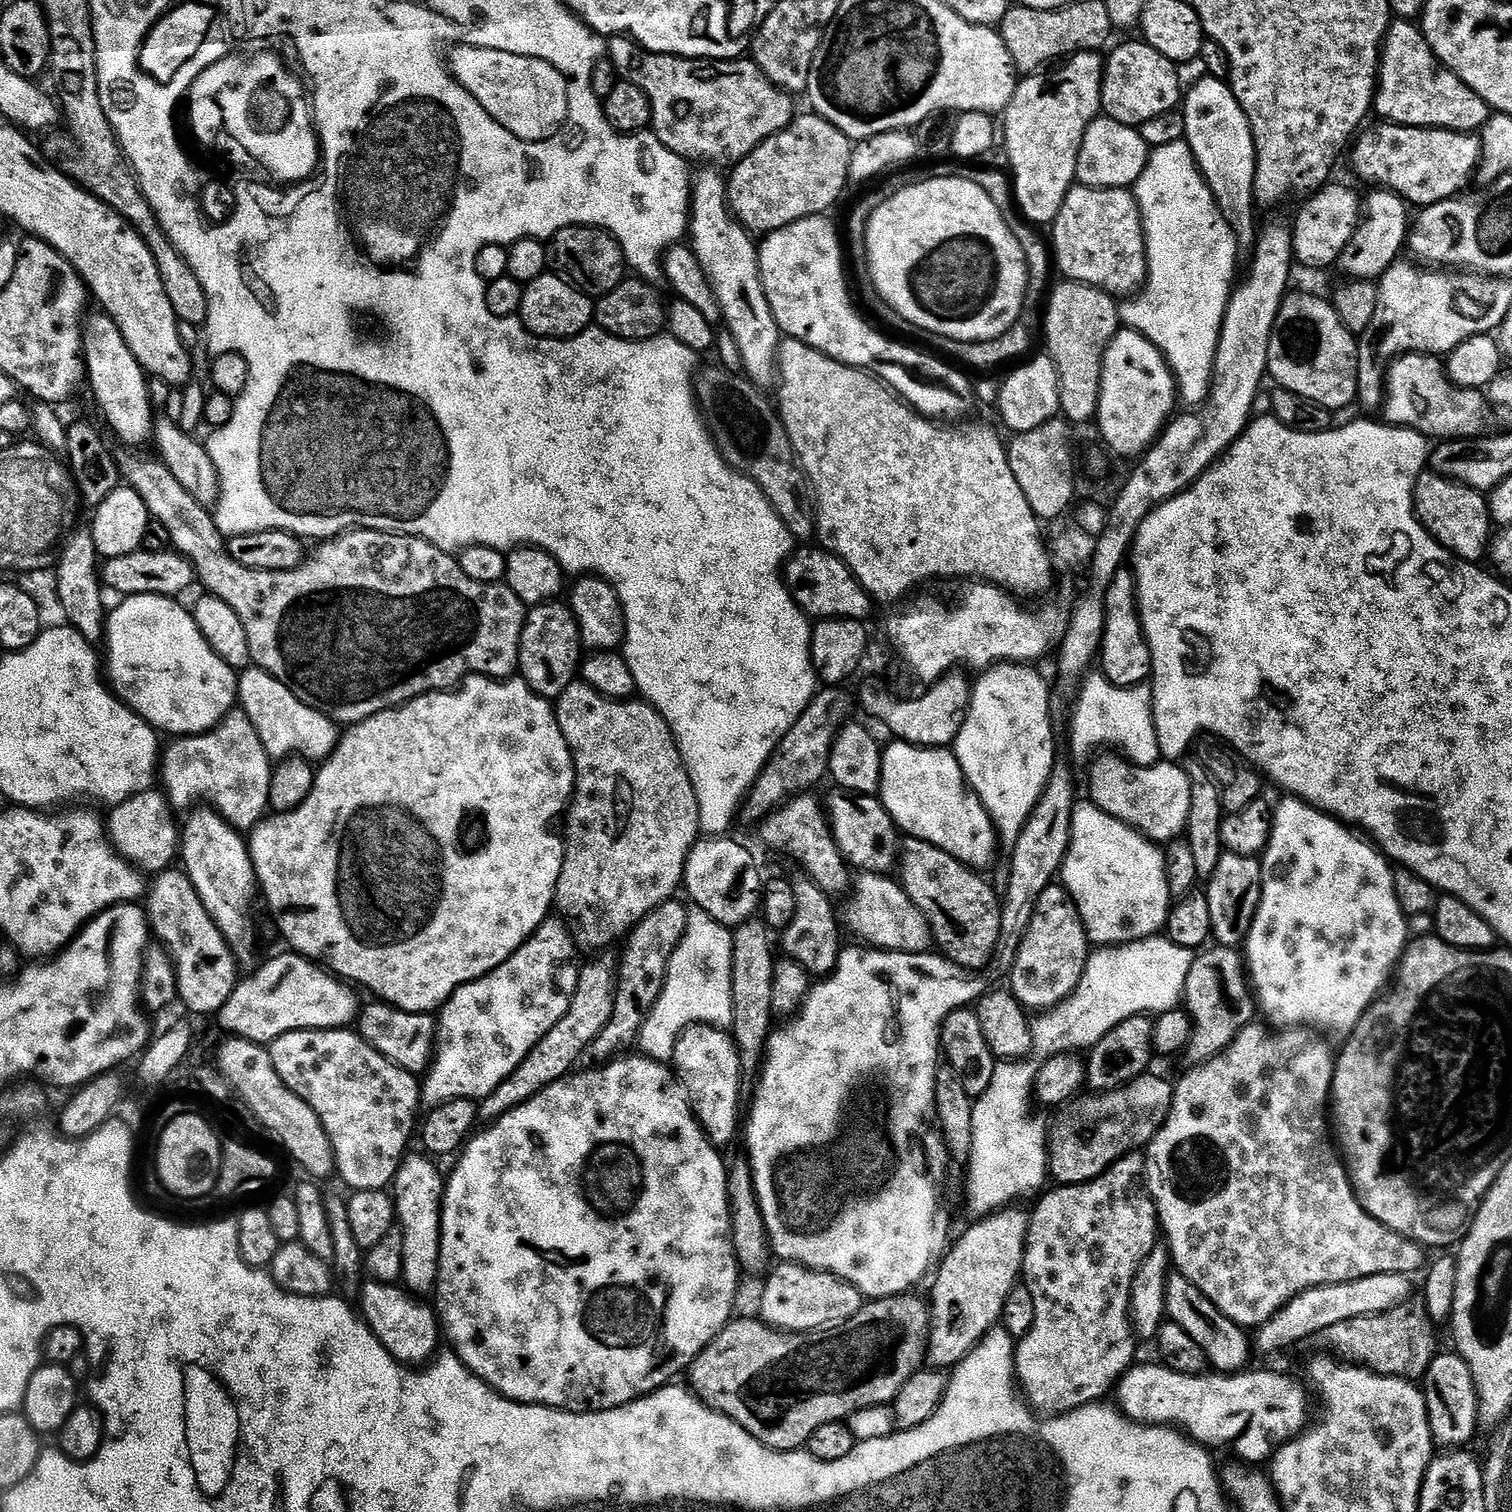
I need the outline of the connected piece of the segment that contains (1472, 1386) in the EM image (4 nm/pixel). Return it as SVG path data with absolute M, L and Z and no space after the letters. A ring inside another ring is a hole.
M1441 1351L1432 1360L1422 1384L1432 1439L1444 1450L1460 1450L1478 1432L1480 1403L1476 1397L1476 1384L1466 1362L1455 1351Z

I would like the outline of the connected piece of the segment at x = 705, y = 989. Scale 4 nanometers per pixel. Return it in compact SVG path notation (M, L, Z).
M689 911L686 934L668 957L668 977L662 994L640 1027L638 1048L643 1055L661 1062L671 1061L678 1038L691 1024L713 1024L721 1030L731 1029L734 1018L732 938L733 933L714 922L710 914Z

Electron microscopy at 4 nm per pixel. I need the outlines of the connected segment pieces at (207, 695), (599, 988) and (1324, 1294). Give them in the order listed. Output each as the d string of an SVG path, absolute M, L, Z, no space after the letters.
M129 596L121 599L119 603L120 605L113 612L111 609L106 616L106 645L108 644L106 676L116 695L125 704L129 705L133 712L140 715L147 724L151 724L153 728L161 733L173 732L171 735L176 738L181 736L202 736L206 732L211 732L213 728L217 728L228 717L228 713L237 707L238 672L237 669L231 668L226 662L222 662L222 658L218 658L218 654L214 654L214 650L206 642L204 635L198 630L195 615L189 609L187 612L182 605L176 604L180 602L166 596Z
M604 954L601 960L596 960L593 964L584 964L580 969L580 984L576 988L576 993L572 996L572 1002L568 1007L566 1015L560 1019L558 1026L546 1034L543 1044L539 1044L533 1052L490 1094L485 1100L479 1101L478 1116L481 1121L491 1122L506 1114L512 1108L516 1108L522 1102L526 1102L534 1094L538 1094L548 1084L560 1079L565 1075L567 1064L572 1064L576 1056L580 1056L589 1051L592 1043L596 1041L596 1036L604 1029L606 1022L614 1014L614 1002L616 1001L616 990L618 987L618 960L612 954Z
M1387 1272L1377 1276L1363 1276L1345 1284L1323 1284L1320 1288L1311 1288L1292 1300L1278 1314L1261 1324L1254 1336L1255 1347L1264 1352L1280 1352L1307 1336L1322 1334L1338 1322L1346 1322L1359 1316L1377 1316L1380 1312L1389 1312L1399 1304L1409 1303L1412 1292L1411 1275L1403 1272Z

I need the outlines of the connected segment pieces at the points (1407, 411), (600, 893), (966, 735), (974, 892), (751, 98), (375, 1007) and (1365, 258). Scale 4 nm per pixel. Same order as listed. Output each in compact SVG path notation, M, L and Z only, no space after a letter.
M1427 354L1401 356L1392 361L1386 376L1389 381L1400 380L1396 384L1397 425L1412 428L1429 438L1476 438L1485 431L1485 393L1474 388L1460 388L1452 383L1441 357Z
M573 682L570 686L566 686L563 694L554 701L554 711L556 720L560 723L562 734L568 743L568 749L572 752L572 761L576 767L576 788L572 792L570 807L566 812L568 825L562 828L562 839L566 847L564 849L564 861L562 862L562 874L556 883L554 904L557 909L562 908L564 910L565 914L563 913L563 915L574 933L575 943L581 949L604 948L600 950L608 950L611 949L608 947L615 940L621 939L623 941L636 925L643 920L647 912L654 911L662 902L673 899L679 893L676 891L681 891L688 855L701 835L698 798L694 794L690 774L684 765L680 748L676 745L676 739L672 737L670 726L660 718L658 710L643 699L612 700L598 690L594 690L589 684Z
M1011 662L983 669L979 673L980 681L977 679L972 685L968 717L954 745L956 761L968 779L968 787L980 797L999 833L1008 842L1020 837L1020 831L1038 806L1058 763L1056 742L1052 738L1052 704L1048 701L1048 684L1034 669L1026 664Z
M911 838L903 841L899 872L904 893L912 899L914 906L918 906L918 910L922 910L932 927L935 947L965 970L984 968L998 942L1002 900L980 877L983 875L946 854L946 850L938 850L938 846L930 846L930 842Z
M641 51L636 60L632 83L650 98L652 107L651 131L674 154L689 162L695 160L729 160L746 158L762 142L788 127L798 109L791 95L779 88L751 58L735 60L691 60L689 56L671 56L661 52Z
M375 1002L363 1009L358 1017L358 1031L366 1043L374 1046L390 1062L394 1062L397 1068L417 1074L427 1073L438 1047L438 1020L435 1015L427 1012L404 1012L400 1008L394 1008L387 1002Z
M1372 190L1368 200L1366 196L1366 211L1363 213L1360 227L1352 235L1352 241L1340 253L1338 268L1345 272L1345 277L1372 280L1378 278L1401 257L1405 251L1406 241L1410 235L1409 205L1391 190Z

